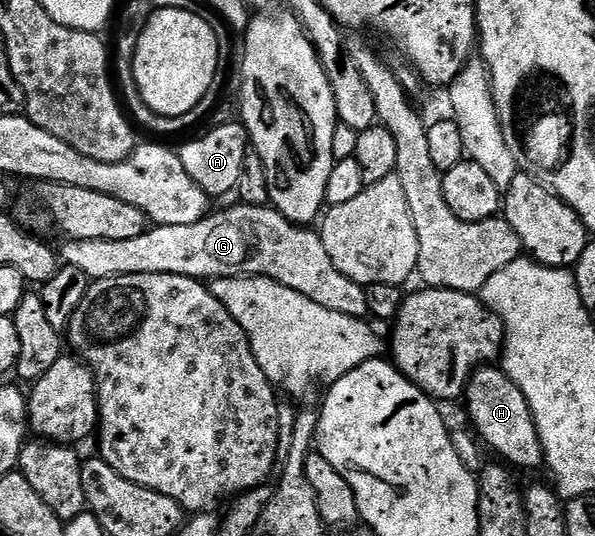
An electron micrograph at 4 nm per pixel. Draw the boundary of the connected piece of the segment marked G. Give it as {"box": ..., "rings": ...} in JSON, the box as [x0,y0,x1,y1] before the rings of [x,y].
{"box":[60,203,370,319],"rings":[[[234,203],[231,209],[211,212],[202,221],[188,223],[188,227],[154,225],[136,239],[67,240],[65,244],[60,249],[61,260],[84,271],[91,279],[141,273],[171,273],[199,279],[267,277],[284,287],[292,287],[292,291],[300,291],[304,299],[320,303],[328,311],[363,319],[370,317],[365,288],[348,279],[332,263],[321,232],[292,223],[273,207]]]}

